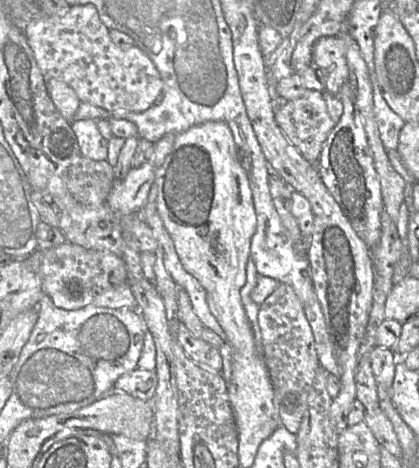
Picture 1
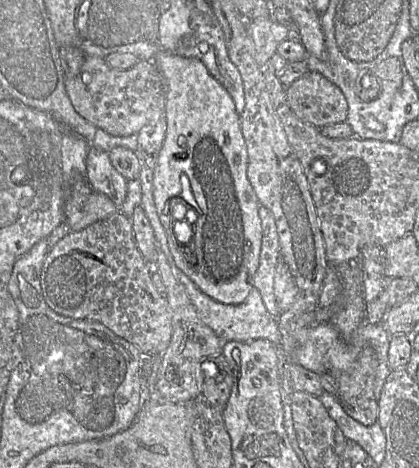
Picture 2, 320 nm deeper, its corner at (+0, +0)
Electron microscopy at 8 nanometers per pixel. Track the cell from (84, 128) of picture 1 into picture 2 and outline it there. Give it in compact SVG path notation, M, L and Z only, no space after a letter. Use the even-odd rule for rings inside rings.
M91 146L86 158L86 180L119 209L126 198L127 180L113 167L108 152Z

